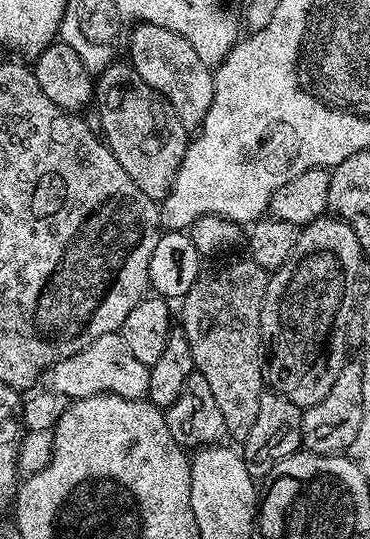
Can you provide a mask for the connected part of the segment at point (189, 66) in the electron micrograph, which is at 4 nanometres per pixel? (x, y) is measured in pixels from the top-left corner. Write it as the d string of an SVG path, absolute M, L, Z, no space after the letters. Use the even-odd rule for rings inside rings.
M138 23L132 28L133 36L129 39L128 62L151 85L151 89L159 92L169 102L171 109L179 117L181 124L187 129L201 126L203 117L207 117L207 109L211 109L213 96L213 71L202 62L202 58L191 49L191 41L187 37L179 37L179 33L171 33L171 29L163 29L163 25Z

